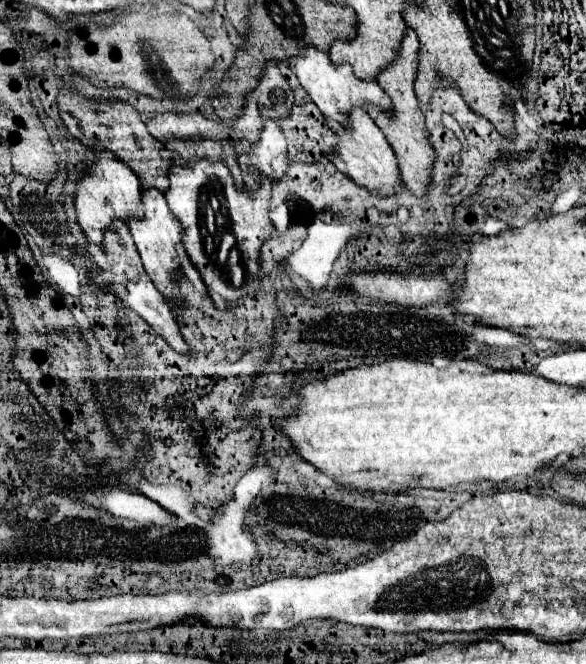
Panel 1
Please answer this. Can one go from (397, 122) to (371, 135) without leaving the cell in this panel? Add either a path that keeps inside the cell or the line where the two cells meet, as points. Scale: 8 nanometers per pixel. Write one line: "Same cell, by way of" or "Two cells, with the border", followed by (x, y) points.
Two cells, with the border (364, 107), (367, 114), (375, 121), (375, 124), (387, 137), (391, 148), (395, 151), (401, 171), (401, 184)

